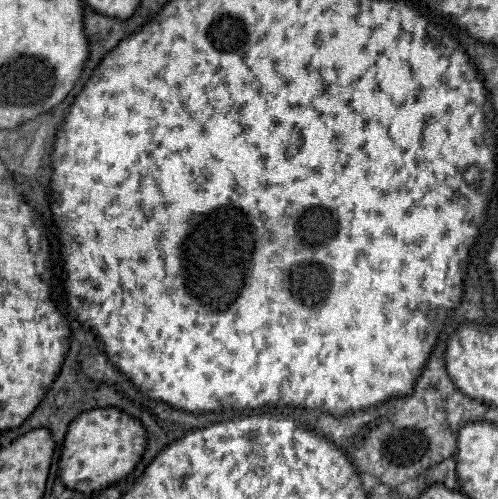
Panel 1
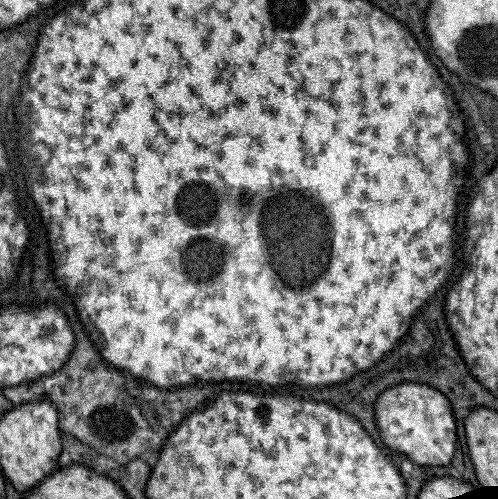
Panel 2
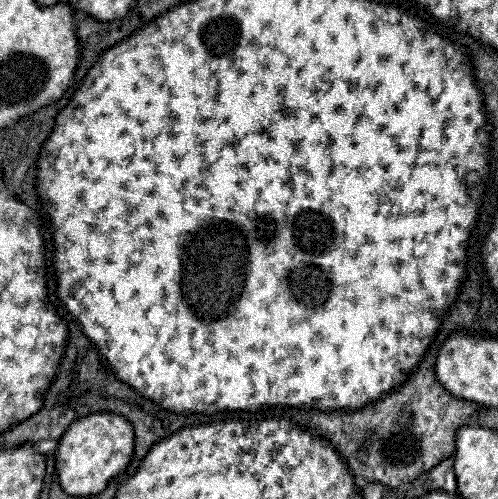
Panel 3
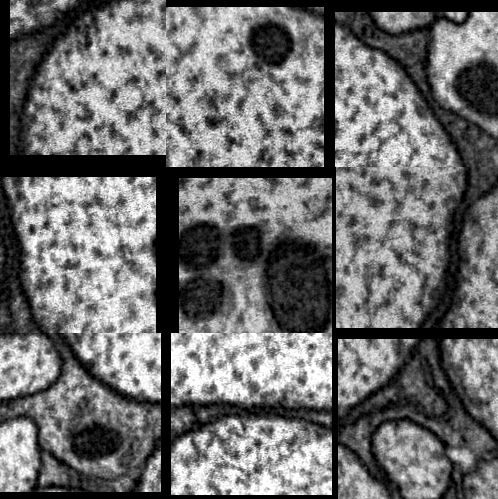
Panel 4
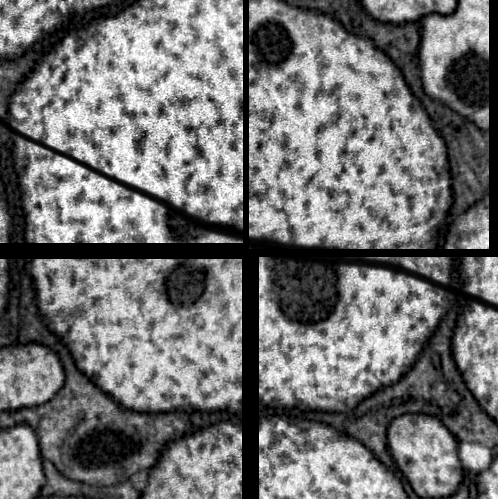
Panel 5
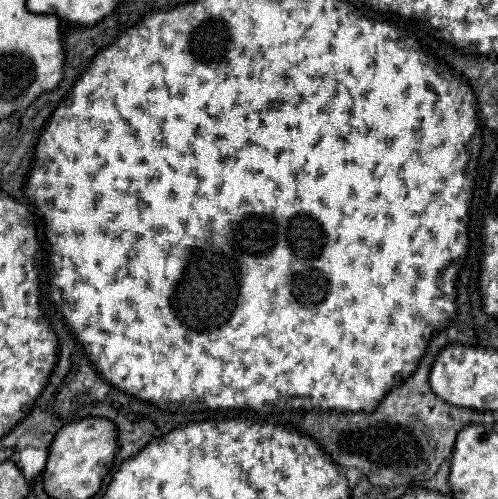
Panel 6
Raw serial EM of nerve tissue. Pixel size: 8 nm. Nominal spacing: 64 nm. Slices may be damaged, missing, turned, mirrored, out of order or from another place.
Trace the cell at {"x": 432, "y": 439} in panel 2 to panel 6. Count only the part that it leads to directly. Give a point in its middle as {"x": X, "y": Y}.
{"x": 79, "y": 458}

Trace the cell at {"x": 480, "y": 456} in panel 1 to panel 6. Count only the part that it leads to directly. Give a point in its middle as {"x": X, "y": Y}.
{"x": 485, "y": 475}

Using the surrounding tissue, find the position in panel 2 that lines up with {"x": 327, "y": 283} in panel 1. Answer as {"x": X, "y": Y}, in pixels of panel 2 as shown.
{"x": 185, "y": 258}

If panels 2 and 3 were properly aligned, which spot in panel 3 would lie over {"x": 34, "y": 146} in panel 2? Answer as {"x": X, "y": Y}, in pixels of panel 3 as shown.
{"x": 476, "y": 169}

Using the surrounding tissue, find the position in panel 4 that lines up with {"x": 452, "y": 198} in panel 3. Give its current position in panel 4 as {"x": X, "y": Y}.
{"x": 34, "y": 208}

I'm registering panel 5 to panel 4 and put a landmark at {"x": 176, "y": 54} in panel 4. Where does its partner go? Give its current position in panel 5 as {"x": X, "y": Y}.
{"x": 175, "y": 47}

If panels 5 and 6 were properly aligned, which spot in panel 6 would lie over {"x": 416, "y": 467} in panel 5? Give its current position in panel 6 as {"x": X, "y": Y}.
{"x": 94, "y": 468}

